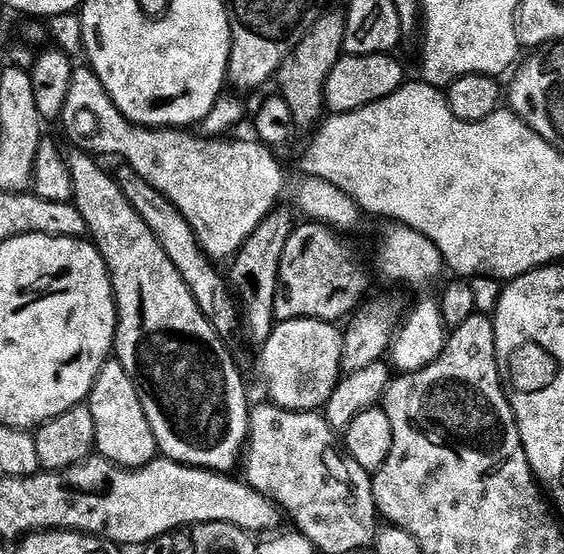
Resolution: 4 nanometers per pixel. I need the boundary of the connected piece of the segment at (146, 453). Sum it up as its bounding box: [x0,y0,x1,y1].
[89,358,159,468]

